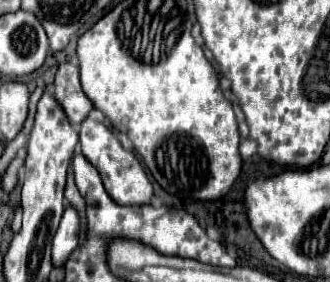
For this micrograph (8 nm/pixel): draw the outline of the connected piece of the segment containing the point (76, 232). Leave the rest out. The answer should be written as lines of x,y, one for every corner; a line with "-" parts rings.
66,204
66,210
64,210
64,216
54,236
54,246
52,246
54,266
64,266
70,252
78,246
78,236
80,236
80,214
74,206

